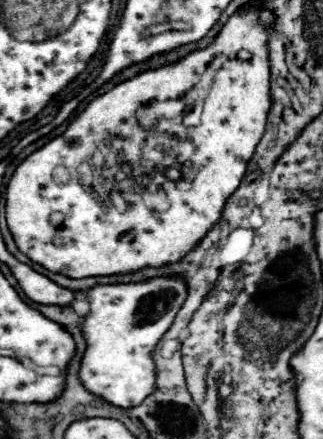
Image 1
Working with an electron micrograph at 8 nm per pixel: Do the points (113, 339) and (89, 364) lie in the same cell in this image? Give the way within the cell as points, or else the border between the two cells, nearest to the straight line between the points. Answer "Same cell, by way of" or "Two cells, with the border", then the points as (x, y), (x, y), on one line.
Same cell, by way of (101, 350)

